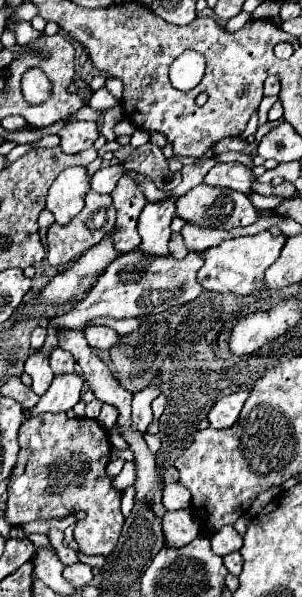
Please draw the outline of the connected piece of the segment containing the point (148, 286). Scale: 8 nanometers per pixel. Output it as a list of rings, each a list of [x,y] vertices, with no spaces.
[[[140,250],[118,256],[100,276],[98,284],[92,288],[88,298],[80,302],[72,312],[64,316],[56,316],[50,320],[48,338],[40,352],[50,354],[58,348],[58,330],[84,330],[86,322],[96,316],[112,316],[112,318],[136,318],[148,314],[160,314],[174,306],[186,304],[202,294],[202,284],[196,278],[196,272],[202,268],[202,260],[176,260],[172,254],[166,258],[150,258],[150,254],[142,254]]]

